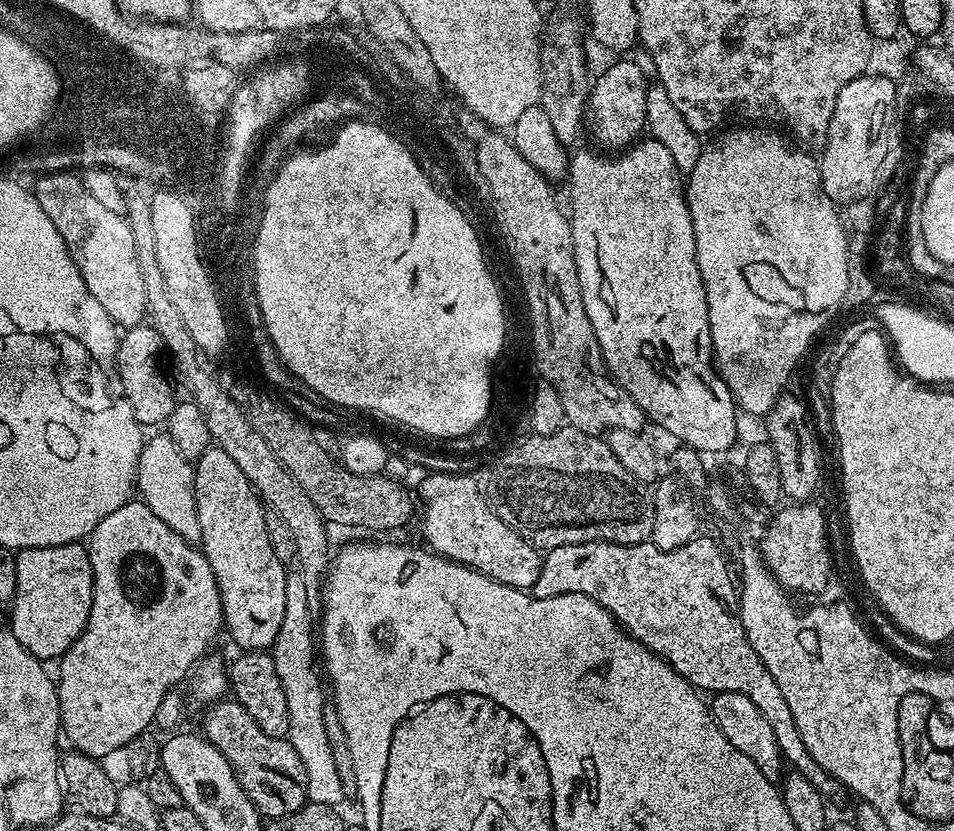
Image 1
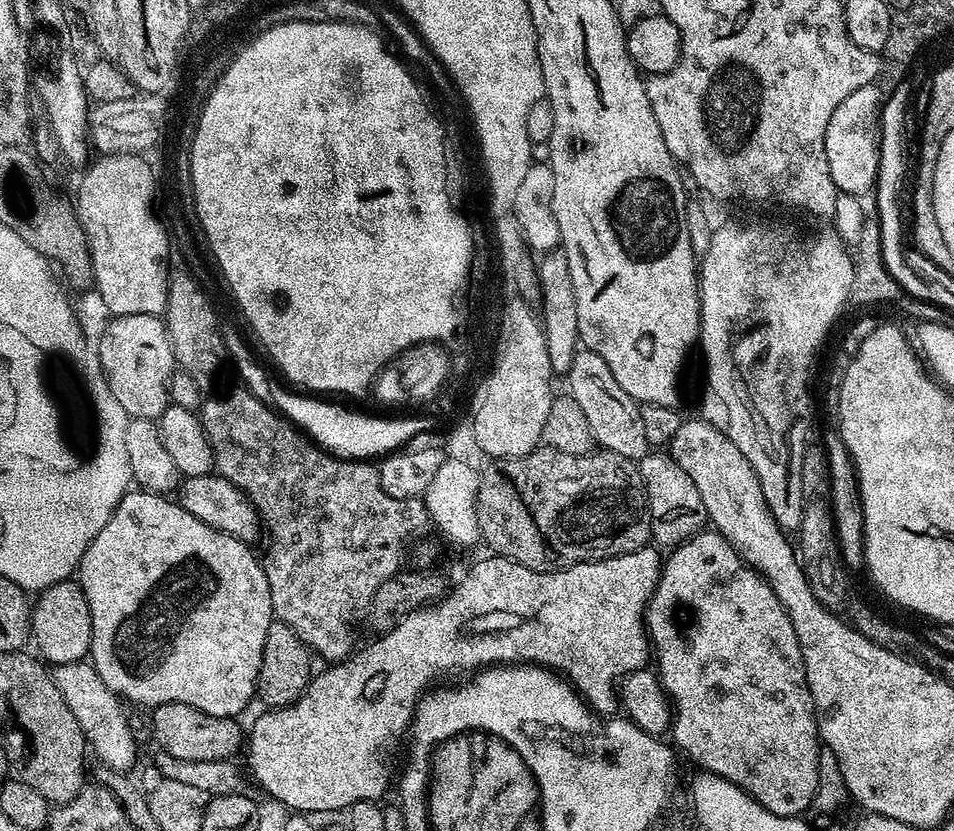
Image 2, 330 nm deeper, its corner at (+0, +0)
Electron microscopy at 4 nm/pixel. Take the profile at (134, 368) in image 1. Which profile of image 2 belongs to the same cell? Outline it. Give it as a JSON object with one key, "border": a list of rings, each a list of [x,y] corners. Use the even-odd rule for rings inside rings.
{"border":[[[130,314],[129,316],[118,316],[109,319],[108,329],[100,336],[100,348],[98,344],[98,355],[100,357],[100,369],[104,372],[106,382],[110,386],[110,390],[114,394],[114,398],[118,402],[118,406],[122,406],[122,410],[126,410],[129,418],[134,420],[151,420],[153,422],[159,421],[161,414],[167,410],[170,397],[168,395],[168,386],[172,383],[172,373],[177,371],[178,365],[176,363],[176,356],[172,352],[172,343],[168,337],[168,325],[164,323],[163,319],[158,316],[151,316],[150,314]]]}

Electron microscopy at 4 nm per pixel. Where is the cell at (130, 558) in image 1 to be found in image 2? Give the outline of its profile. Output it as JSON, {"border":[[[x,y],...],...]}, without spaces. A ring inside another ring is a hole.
{"border":[[[129,494],[121,498],[120,505],[114,510],[114,514],[110,518],[110,522],[106,522],[106,526],[102,530],[102,534],[98,534],[98,538],[94,538],[94,542],[90,542],[88,553],[82,558],[78,569],[78,583],[84,597],[88,599],[88,619],[90,621],[90,660],[94,665],[98,674],[105,680],[106,686],[113,689],[116,694],[125,701],[133,700],[133,705],[144,706],[140,704],[148,704],[147,706],[155,706],[158,704],[169,704],[170,702],[178,702],[186,706],[194,706],[203,712],[209,712],[212,716],[232,716],[240,712],[248,704],[248,696],[250,698],[256,696],[256,673],[262,666],[262,646],[264,645],[264,632],[270,630],[270,626],[274,622],[272,614],[272,603],[270,602],[270,586],[264,582],[263,567],[258,566],[258,556],[252,553],[249,545],[240,543],[238,538],[233,536],[225,536],[218,534],[212,528],[206,526],[206,522],[198,522],[194,520],[186,511],[178,510],[175,503],[168,504],[169,497],[164,494]]]}

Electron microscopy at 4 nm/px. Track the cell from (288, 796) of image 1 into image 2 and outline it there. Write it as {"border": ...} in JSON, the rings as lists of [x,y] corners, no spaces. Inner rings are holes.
{"border":[[[178,702],[158,704],[151,709],[150,719],[152,722],[152,740],[158,745],[159,751],[169,752],[174,758],[186,758],[186,762],[214,762],[215,760],[232,760],[235,752],[241,751],[246,736],[235,724],[232,716],[212,716],[209,712],[198,710],[194,706],[186,706]]]}

